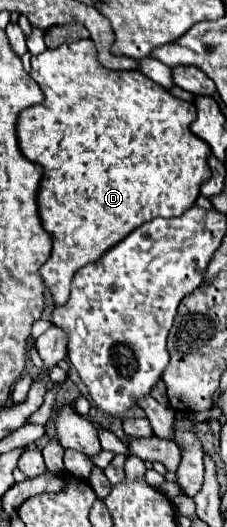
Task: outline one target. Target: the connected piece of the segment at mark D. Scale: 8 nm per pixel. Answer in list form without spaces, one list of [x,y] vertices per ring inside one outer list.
[[[90,39],[64,43],[56,49],[46,49],[44,53],[32,57],[30,77],[40,85],[40,89],[44,93],[44,101],[40,105],[34,105],[34,107],[20,113],[18,125],[16,125],[16,137],[18,137],[18,147],[20,147],[22,155],[32,163],[42,165],[42,169],[44,169],[42,179],[40,179],[40,187],[38,187],[38,195],[36,195],[36,203],[38,203],[38,215],[40,215],[42,227],[52,237],[54,247],[52,247],[50,259],[42,265],[40,275],[42,275],[46,287],[50,289],[56,305],[64,305],[68,301],[72,277],[80,267],[84,267],[86,263],[98,261],[98,257],[102,257],[108,249],[118,245],[126,235],[130,235],[142,223],[146,223],[154,217],[178,217],[194,205],[196,197],[200,195],[202,181],[206,177],[210,177],[210,169],[206,165],[206,157],[210,155],[210,147],[190,131],[190,123],[196,119],[196,107],[192,103],[172,97],[164,87],[160,87],[158,83],[154,83],[152,79],[142,75],[140,71],[110,71],[110,69],[104,69],[102,65],[98,65],[98,59],[96,59],[96,53],[94,53],[94,43]]]

